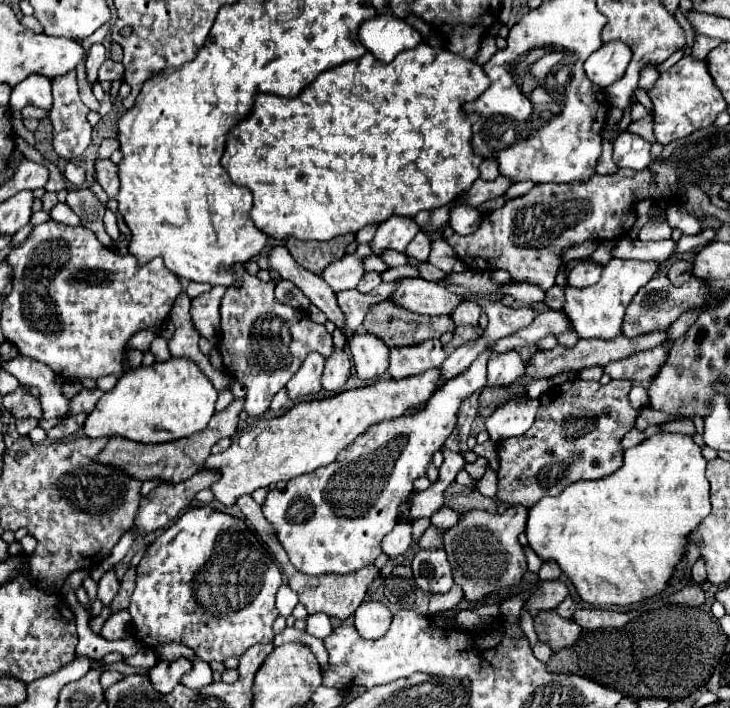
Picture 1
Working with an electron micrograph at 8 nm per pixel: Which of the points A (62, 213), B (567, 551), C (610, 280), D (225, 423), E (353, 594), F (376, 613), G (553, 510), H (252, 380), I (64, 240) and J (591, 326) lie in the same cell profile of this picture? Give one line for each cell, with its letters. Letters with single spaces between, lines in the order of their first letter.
A
B G
C J
D
E
F
H
I

